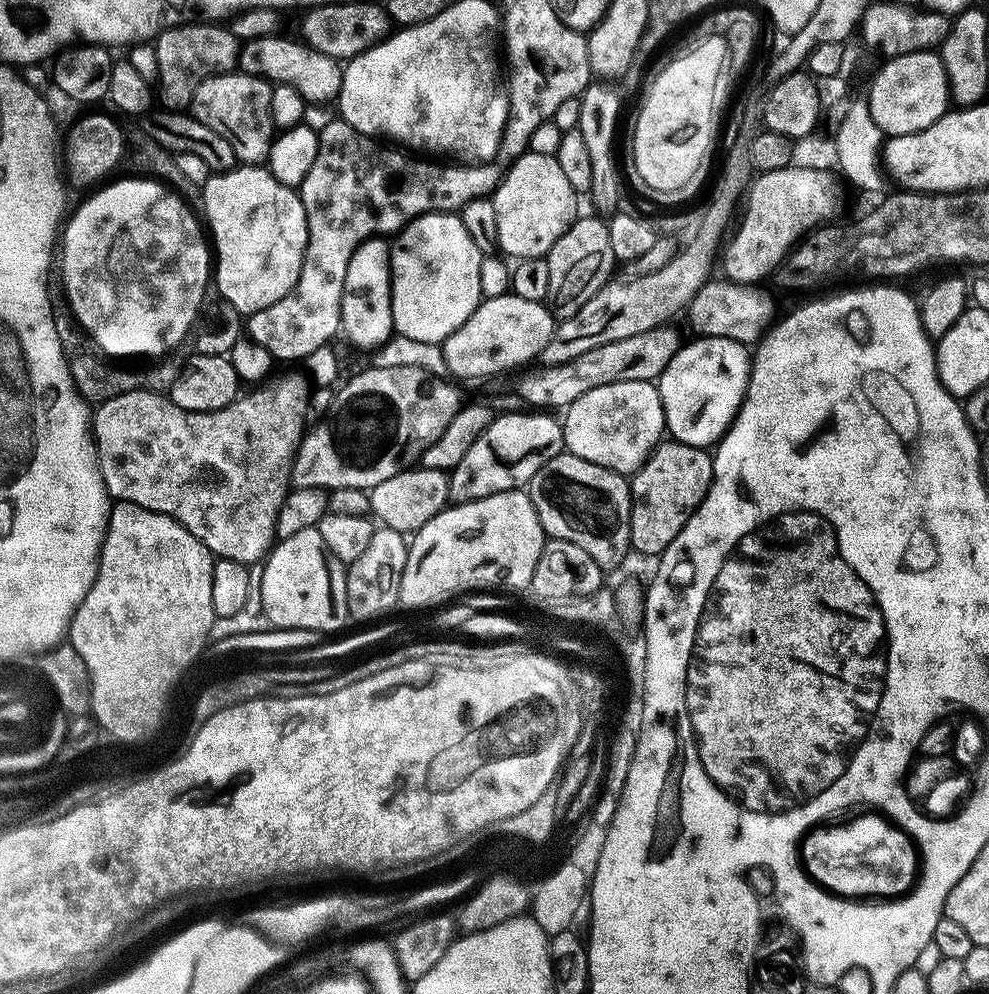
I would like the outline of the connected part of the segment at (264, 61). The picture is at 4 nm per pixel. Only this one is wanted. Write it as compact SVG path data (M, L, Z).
M284 34L262 36L243 41L240 45L239 71L251 76L263 76L273 85L290 84L308 102L330 102L339 97L344 73L341 65L326 54L314 50L299 39L287 40Z

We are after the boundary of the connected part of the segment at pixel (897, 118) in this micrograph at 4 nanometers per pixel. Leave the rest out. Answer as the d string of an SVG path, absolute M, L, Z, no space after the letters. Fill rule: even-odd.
M939 51L911 52L901 56L893 56L884 63L886 64L881 66L880 73L873 78L872 89L866 93L866 99L870 114L885 137L905 136L906 134L914 134L918 130L926 130L926 126L938 122L938 118L942 118L944 113L949 111L948 74Z

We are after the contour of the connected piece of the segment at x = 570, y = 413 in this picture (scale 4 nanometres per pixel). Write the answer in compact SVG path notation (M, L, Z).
M651 380L614 382L582 394L563 413L564 446L578 458L621 474L636 472L666 432L659 387Z

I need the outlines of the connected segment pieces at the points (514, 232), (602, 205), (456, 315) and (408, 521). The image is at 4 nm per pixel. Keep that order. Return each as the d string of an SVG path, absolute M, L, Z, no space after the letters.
M527 151L524 155L515 157L511 163L512 169L503 173L501 182L491 197L494 202L494 210L498 214L499 251L505 257L516 260L529 260L539 256L547 257L554 242L558 242L558 238L562 238L562 234L566 234L566 230L571 226L573 220L577 219L578 193L574 190L574 186L570 186L570 181L566 179L562 166L558 166L555 156Z
M592 82L584 89L580 96L580 123L578 130L582 139L586 141L586 151L590 153L590 170L592 171L592 191L590 199L597 213L615 213L616 203L622 195L622 177L618 165L612 157L614 138L618 135L616 123L620 120L620 100L612 88L607 88L607 83Z
M428 212L425 216L420 216L417 220L410 221L405 228L400 229L395 240L391 245L393 329L399 335L412 338L417 342L432 343L439 346L443 345L445 338L450 334L454 334L454 330L458 330L458 326L462 326L462 322L466 322L466 318L470 318L470 314L474 314L474 310L480 305L482 297L480 295L480 287L478 286L478 266L480 265L482 253L478 250L478 246L474 246L474 241L470 238L470 233L466 231L466 226L462 226L459 215L450 212Z
M413 466L394 474L394 478L386 478L386 482L378 482L378 486L371 488L370 512L383 527L414 534L422 526L426 526L430 518L449 507L451 495L452 482L448 472Z

